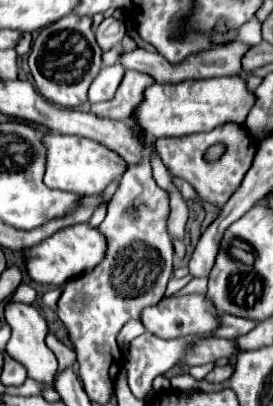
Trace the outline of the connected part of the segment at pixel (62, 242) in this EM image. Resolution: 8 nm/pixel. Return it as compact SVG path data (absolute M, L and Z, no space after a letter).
M76 224L58 230L56 234L52 234L50 238L42 240L32 248L24 248L22 254L24 254L24 270L34 282L62 286L70 278L76 278L78 274L92 270L102 260L102 254L106 254L106 240L96 228L90 228L88 224Z

